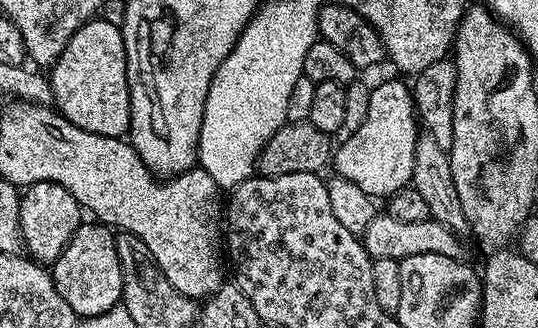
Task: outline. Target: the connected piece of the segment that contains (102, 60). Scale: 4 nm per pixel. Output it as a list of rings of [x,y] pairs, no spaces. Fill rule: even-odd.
[[[103,20],[87,22],[62,48],[58,60],[50,67],[52,83],[52,102],[55,109],[63,114],[67,122],[72,122],[86,132],[97,133],[98,136],[123,139],[129,133],[130,120],[130,88],[128,87],[128,69],[126,68],[126,52],[124,51],[124,31]]]

